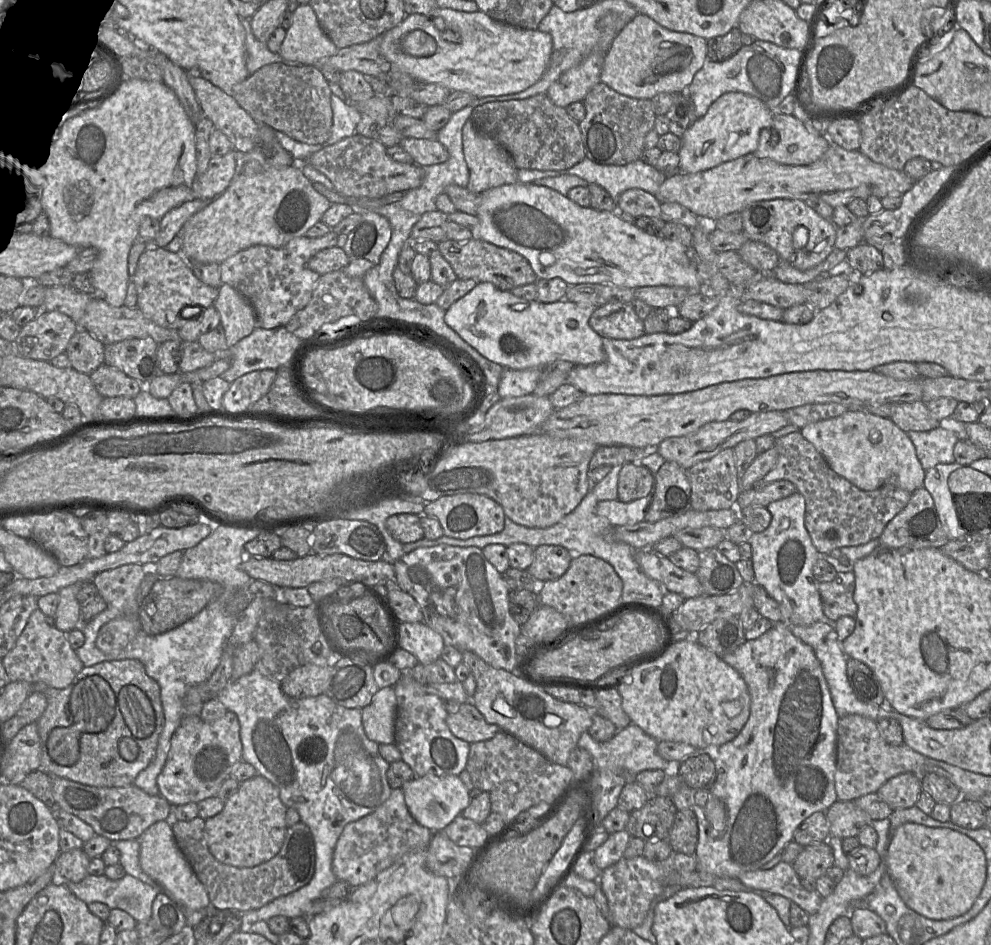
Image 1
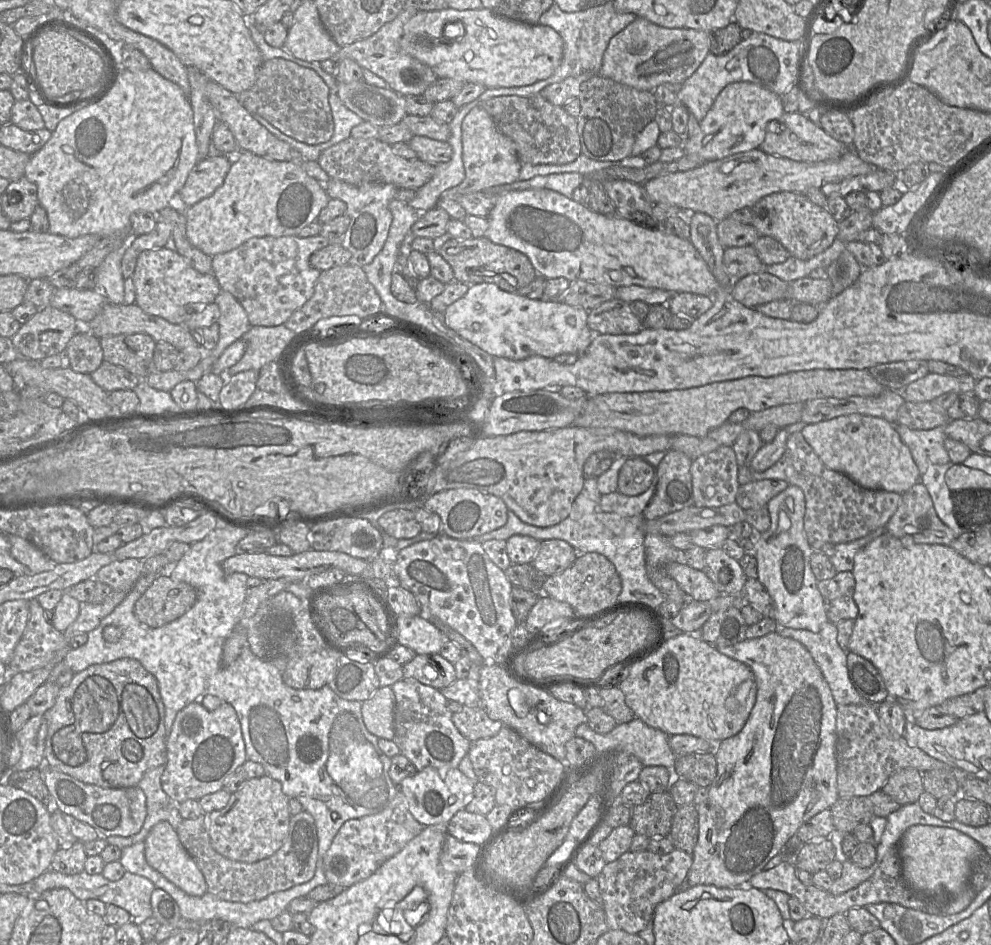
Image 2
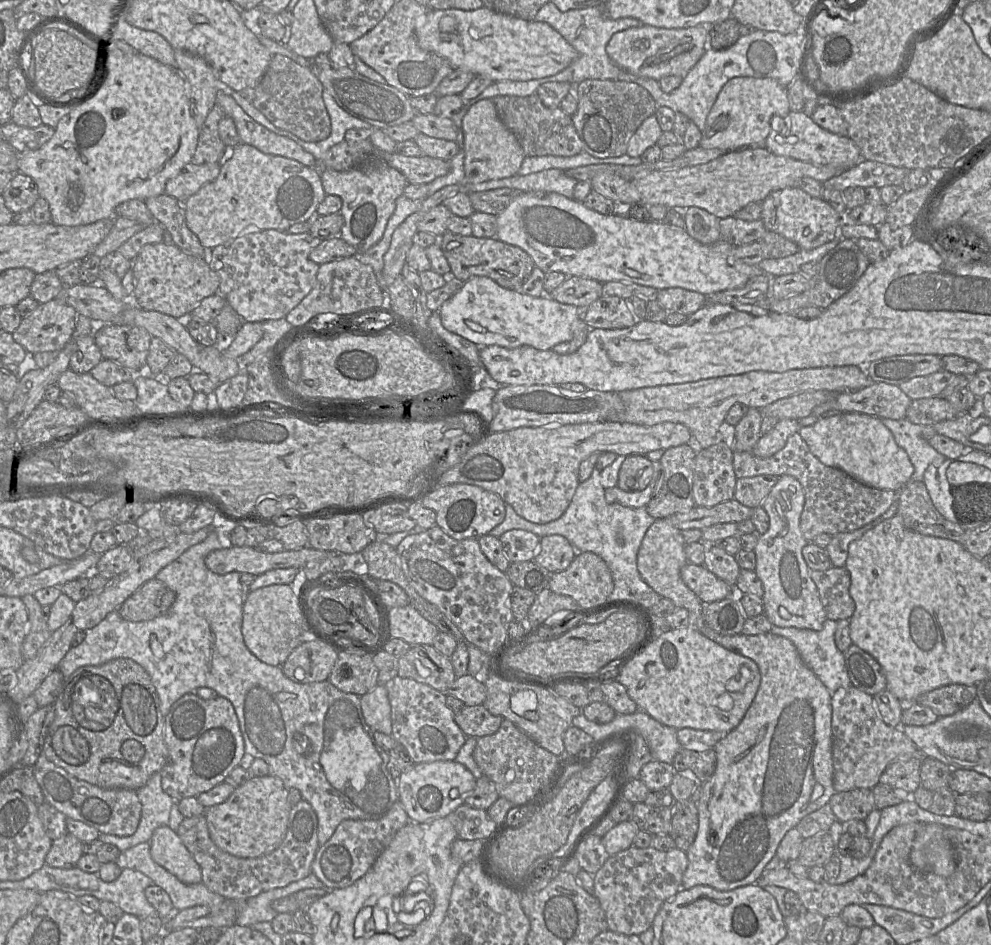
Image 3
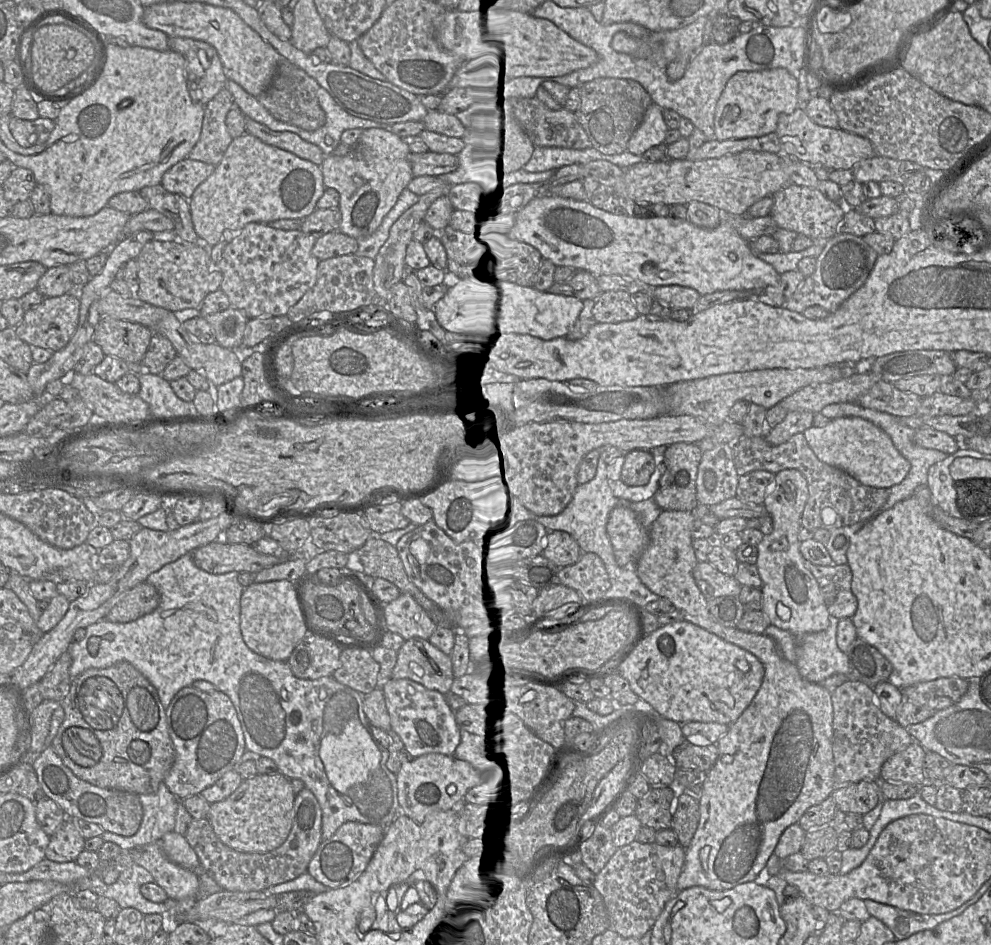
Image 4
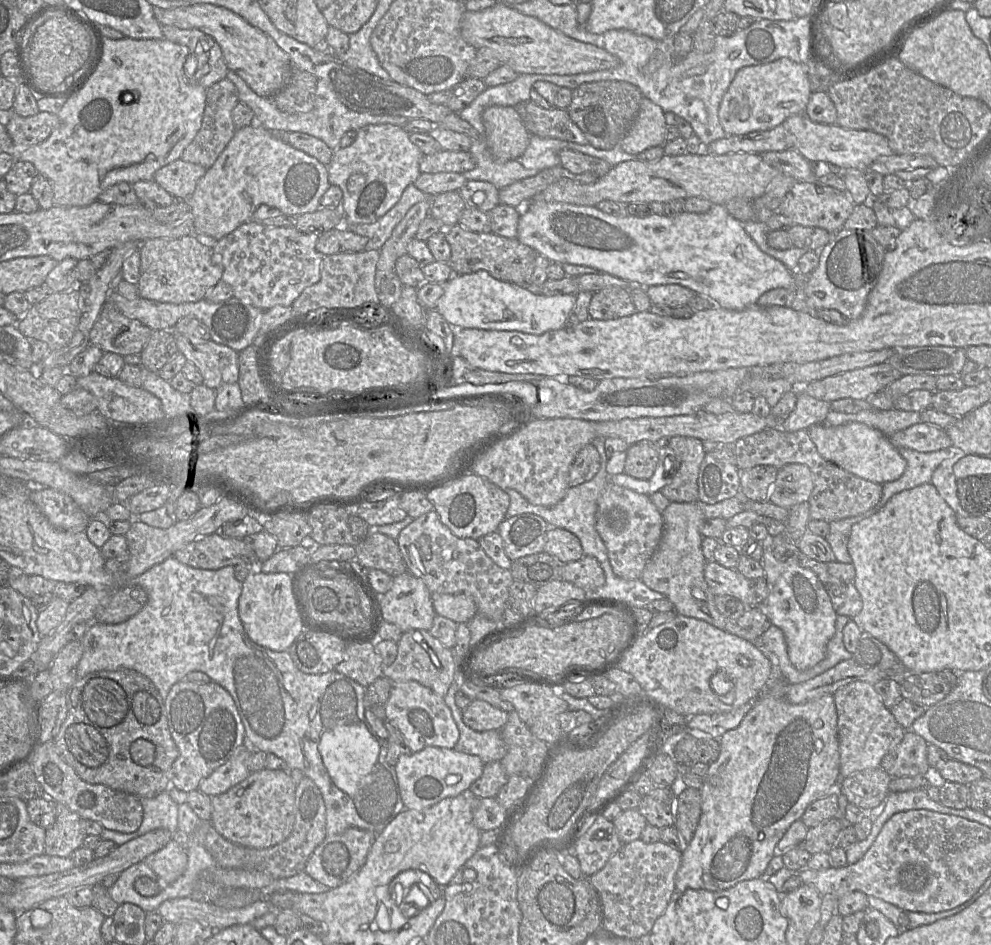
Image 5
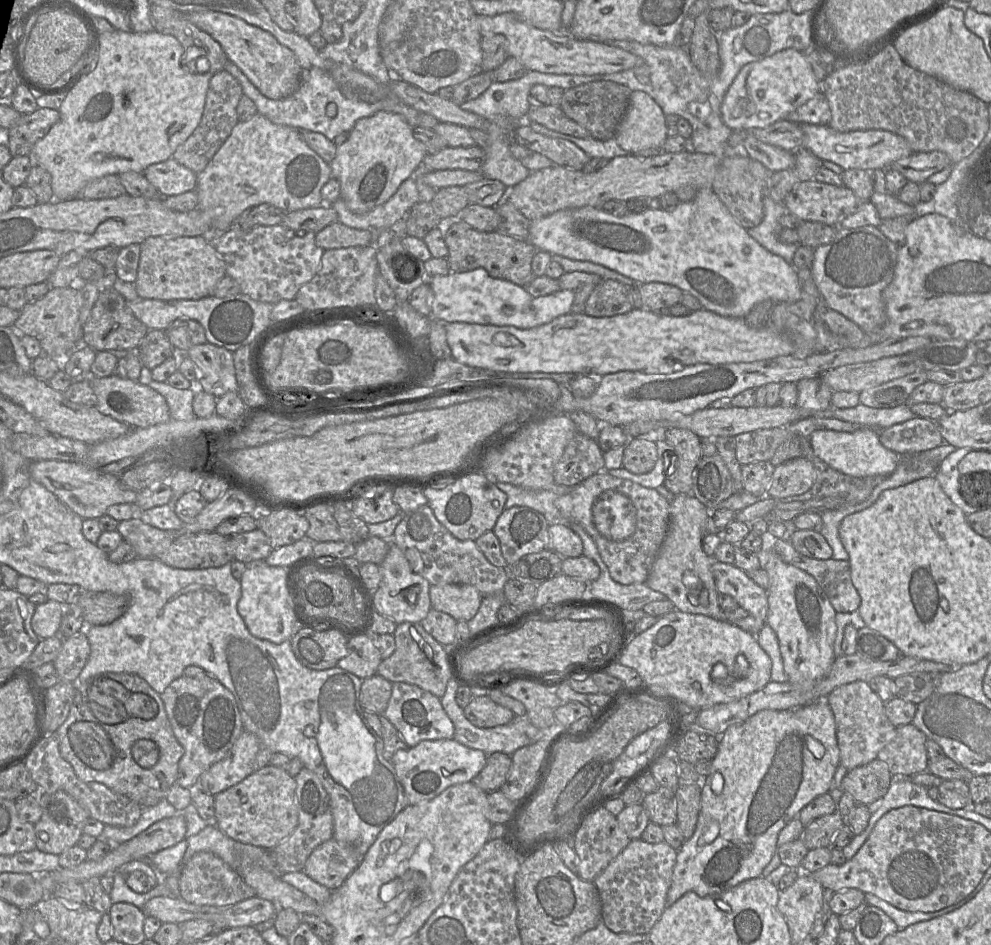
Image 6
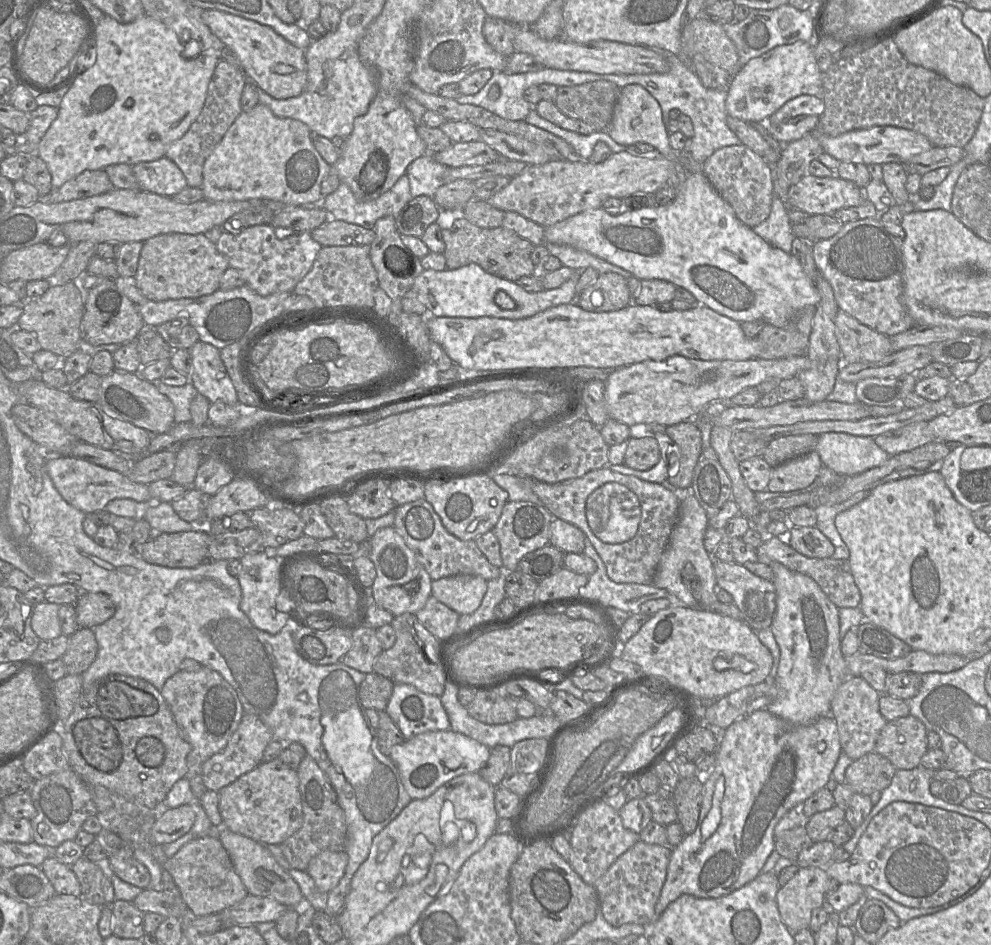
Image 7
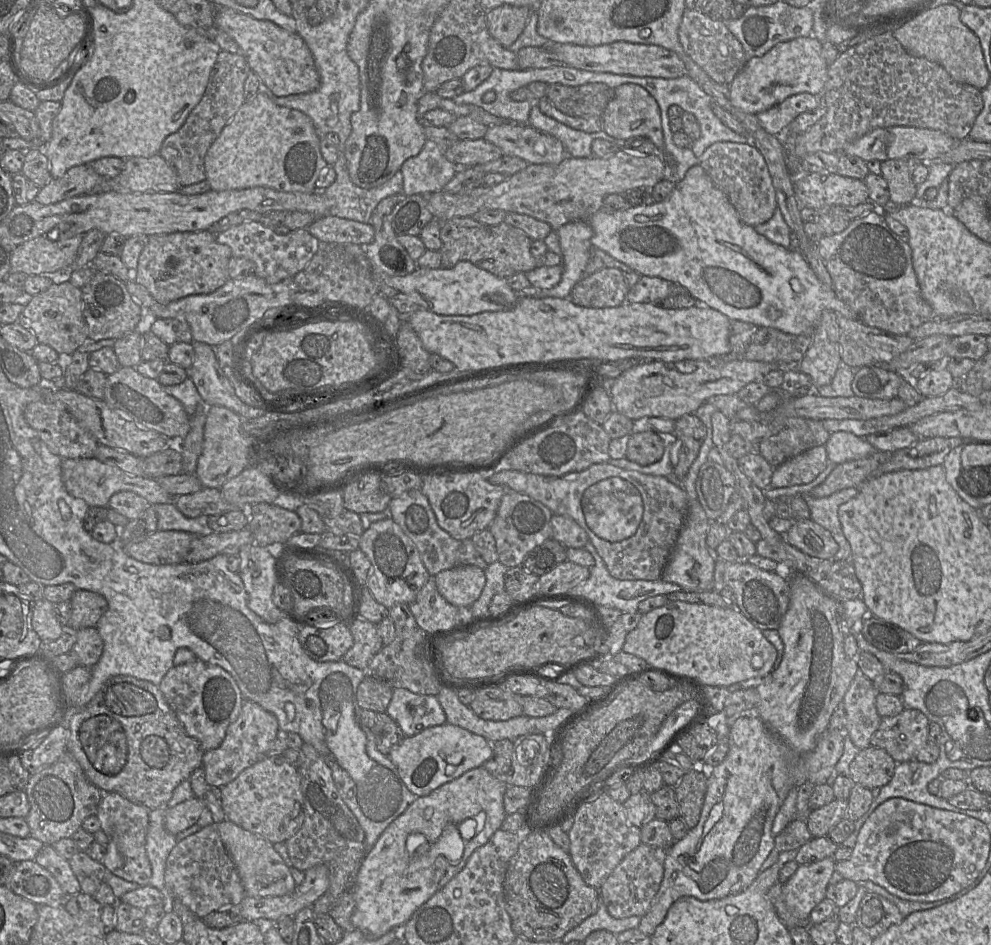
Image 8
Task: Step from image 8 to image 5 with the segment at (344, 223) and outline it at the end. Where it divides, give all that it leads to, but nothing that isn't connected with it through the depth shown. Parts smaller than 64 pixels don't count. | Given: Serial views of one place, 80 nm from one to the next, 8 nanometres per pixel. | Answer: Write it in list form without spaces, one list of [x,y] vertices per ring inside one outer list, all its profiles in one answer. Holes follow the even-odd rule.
[[[341,226],[320,234],[316,250],[324,256],[344,252],[361,252],[365,250],[367,242],[367,237],[354,233],[346,226]]]

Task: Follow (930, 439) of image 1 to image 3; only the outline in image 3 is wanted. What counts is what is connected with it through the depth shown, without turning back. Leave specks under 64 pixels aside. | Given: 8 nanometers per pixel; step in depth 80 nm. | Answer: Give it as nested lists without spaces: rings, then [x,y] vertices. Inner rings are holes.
[[[883,418],[881,421],[891,431],[895,442],[907,453],[913,464],[914,472],[910,481],[923,481],[929,465],[941,465],[946,460],[946,457],[928,442],[929,438],[936,434],[932,426],[913,424],[906,418]]]

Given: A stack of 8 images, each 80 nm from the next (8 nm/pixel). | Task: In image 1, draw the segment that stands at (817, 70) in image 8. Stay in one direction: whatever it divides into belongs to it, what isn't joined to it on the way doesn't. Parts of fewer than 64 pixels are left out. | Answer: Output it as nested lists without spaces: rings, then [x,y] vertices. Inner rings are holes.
[[[741,92],[721,95],[712,103],[705,116],[698,118],[682,135],[678,152],[679,168],[683,173],[696,173],[754,153],[760,132],[772,126],[773,115],[774,111],[753,96]]]

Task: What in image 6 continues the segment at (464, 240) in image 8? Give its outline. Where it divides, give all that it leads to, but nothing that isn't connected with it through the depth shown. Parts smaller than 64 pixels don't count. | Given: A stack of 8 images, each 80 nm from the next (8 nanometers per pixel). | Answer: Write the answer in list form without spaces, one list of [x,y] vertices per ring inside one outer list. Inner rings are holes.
[[[453,219],[445,232],[444,240],[448,248],[446,259],[451,272],[467,272],[484,268],[491,277],[504,279],[520,286],[524,286],[534,278],[531,263],[537,249],[527,239],[518,239],[498,230],[478,231],[460,219]]]

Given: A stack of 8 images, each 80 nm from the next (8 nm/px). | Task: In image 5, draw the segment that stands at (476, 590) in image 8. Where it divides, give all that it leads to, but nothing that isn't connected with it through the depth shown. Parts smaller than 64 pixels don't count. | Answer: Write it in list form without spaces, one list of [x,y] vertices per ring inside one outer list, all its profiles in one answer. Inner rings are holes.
[[[431,594],[434,611],[454,622],[468,623],[477,613],[474,599],[466,594]]]

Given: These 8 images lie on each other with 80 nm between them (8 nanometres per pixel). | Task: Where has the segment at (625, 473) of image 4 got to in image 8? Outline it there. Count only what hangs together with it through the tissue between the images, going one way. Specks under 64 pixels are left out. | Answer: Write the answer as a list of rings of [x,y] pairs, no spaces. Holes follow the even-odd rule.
[[[655,430],[631,433],[627,443],[626,458],[641,466],[659,461],[664,452],[664,444]]]

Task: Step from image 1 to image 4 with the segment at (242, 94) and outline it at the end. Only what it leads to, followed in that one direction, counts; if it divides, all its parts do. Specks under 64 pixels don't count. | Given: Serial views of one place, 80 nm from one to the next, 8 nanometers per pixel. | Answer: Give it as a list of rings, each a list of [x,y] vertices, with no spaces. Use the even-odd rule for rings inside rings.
[[[281,58],[270,86],[258,97],[259,102],[279,121],[306,131],[315,131],[325,124],[325,112],[318,102],[318,82],[304,70]]]

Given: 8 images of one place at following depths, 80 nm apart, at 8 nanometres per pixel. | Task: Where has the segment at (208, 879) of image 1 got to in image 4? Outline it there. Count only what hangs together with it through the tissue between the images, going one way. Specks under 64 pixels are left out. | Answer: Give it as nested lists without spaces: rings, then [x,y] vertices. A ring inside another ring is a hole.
[[[304,787],[295,796],[293,822],[287,839],[278,848],[266,853],[244,853],[228,847],[217,837],[208,818],[192,819],[184,837],[198,856],[201,872],[208,873],[223,890],[231,892],[264,891],[307,872],[309,862],[322,842],[322,809],[315,795]]]

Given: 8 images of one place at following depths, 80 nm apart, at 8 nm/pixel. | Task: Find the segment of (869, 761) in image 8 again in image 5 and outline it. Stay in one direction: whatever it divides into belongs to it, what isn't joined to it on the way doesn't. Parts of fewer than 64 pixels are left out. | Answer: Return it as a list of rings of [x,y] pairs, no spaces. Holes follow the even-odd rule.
[[[879,766],[841,779],[839,790],[849,803],[861,810],[871,810],[882,803],[889,794],[888,785],[891,779]]]

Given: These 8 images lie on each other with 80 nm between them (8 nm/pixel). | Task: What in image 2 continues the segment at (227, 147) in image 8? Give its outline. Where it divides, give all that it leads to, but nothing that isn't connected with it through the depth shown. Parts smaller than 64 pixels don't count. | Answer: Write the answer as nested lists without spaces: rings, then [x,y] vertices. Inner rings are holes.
[[[242,151],[237,161],[231,164],[223,184],[211,196],[185,207],[186,234],[194,247],[213,257],[254,237],[297,236],[305,226],[318,219],[329,200],[324,186],[305,172],[301,162],[268,160]]]

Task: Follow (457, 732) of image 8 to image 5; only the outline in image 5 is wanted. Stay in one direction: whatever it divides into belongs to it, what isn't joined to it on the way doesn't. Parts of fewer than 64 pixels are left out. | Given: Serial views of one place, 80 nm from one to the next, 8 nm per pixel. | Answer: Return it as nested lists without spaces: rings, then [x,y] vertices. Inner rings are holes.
[[[426,746],[418,752],[401,755],[395,771],[405,809],[424,810],[444,798],[468,793],[471,784],[481,776],[483,768],[484,763],[478,756],[454,748]]]

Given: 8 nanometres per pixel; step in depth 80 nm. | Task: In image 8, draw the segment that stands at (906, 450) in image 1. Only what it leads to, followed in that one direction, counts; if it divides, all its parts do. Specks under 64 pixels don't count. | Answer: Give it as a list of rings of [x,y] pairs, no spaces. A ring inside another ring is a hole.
[[[843,431],[830,433],[824,446],[828,460],[836,465],[867,457],[876,451],[865,438]]]

